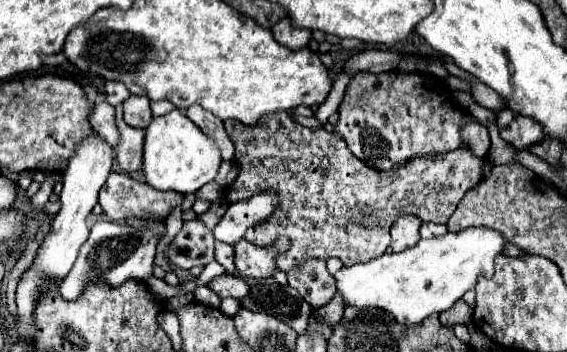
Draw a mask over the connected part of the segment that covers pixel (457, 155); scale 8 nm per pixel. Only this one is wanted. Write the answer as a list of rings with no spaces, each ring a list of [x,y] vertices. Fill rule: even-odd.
[[[288,112],[268,114],[262,118],[262,122],[258,122],[258,126],[244,126],[238,120],[226,120],[224,126],[236,146],[234,164],[238,166],[238,178],[224,188],[224,198],[234,204],[262,192],[274,192],[278,196],[280,202],[276,204],[272,216],[250,226],[244,234],[244,240],[252,242],[254,246],[270,246],[278,236],[288,236],[292,246],[276,260],[276,266],[284,266],[284,272],[290,272],[312,258],[340,258],[344,266],[374,260],[386,252],[390,244],[390,226],[400,214],[414,214],[424,222],[446,224],[462,196],[480,182],[484,168],[482,158],[476,158],[468,150],[454,150],[440,156],[412,158],[410,162],[394,166],[388,172],[378,172],[358,160],[336,132],[330,134],[324,128],[304,128]]]

